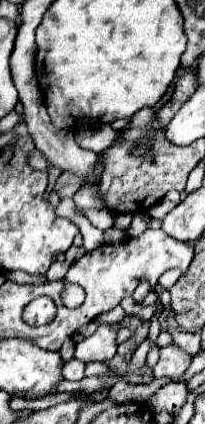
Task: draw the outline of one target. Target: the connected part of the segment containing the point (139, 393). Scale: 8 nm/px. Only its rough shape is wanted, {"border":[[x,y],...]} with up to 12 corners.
{"border":[[119,380],[107,398],[118,404],[145,402],[168,382],[130,385]]}

